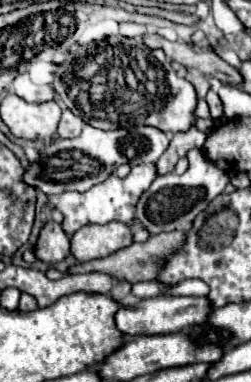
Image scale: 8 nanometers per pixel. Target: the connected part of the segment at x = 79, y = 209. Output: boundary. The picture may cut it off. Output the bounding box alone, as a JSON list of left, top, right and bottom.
[54,164,158,236]

